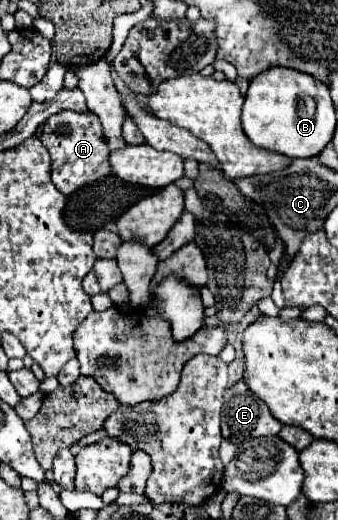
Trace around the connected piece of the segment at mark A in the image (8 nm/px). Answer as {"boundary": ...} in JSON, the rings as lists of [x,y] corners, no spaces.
{"boundary":[[[60,112],[46,120],[40,140],[46,144],[52,156],[52,182],[62,194],[72,194],[80,186],[96,182],[110,174],[108,154],[110,148],[102,136],[102,126],[92,112]]]}

